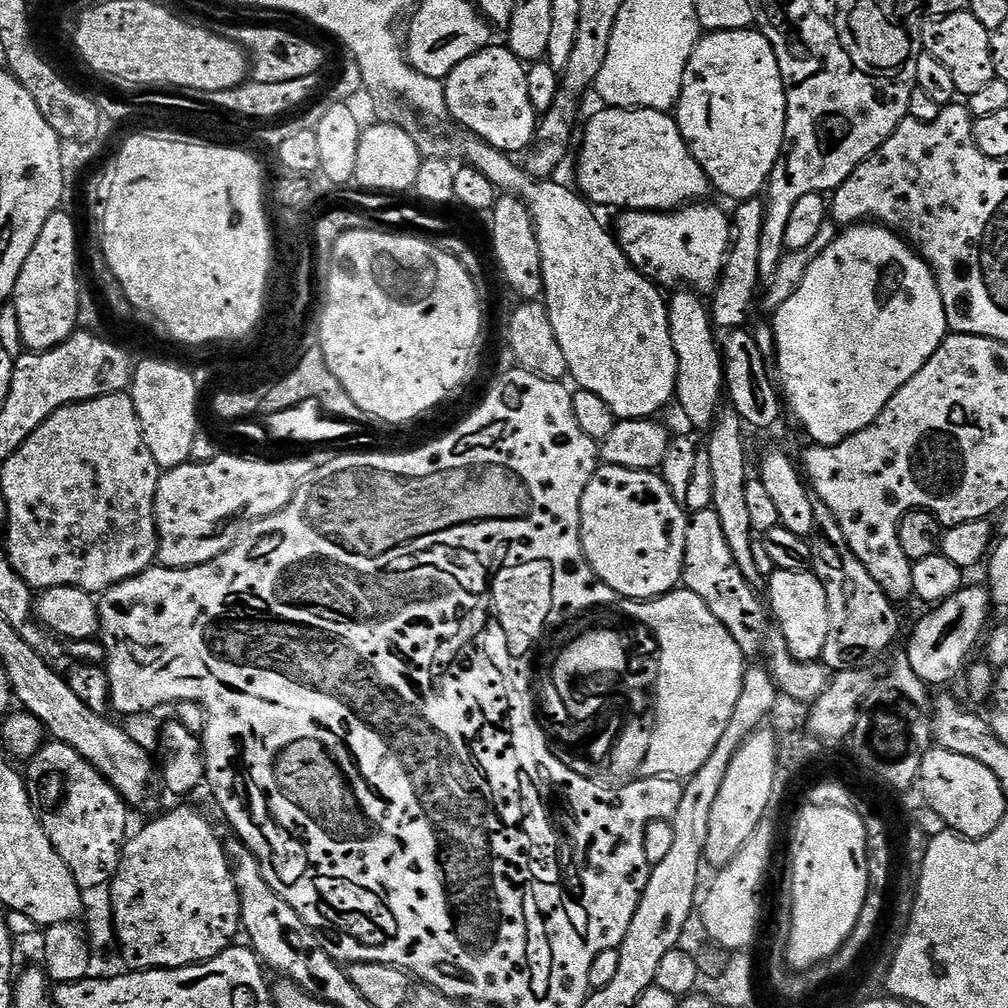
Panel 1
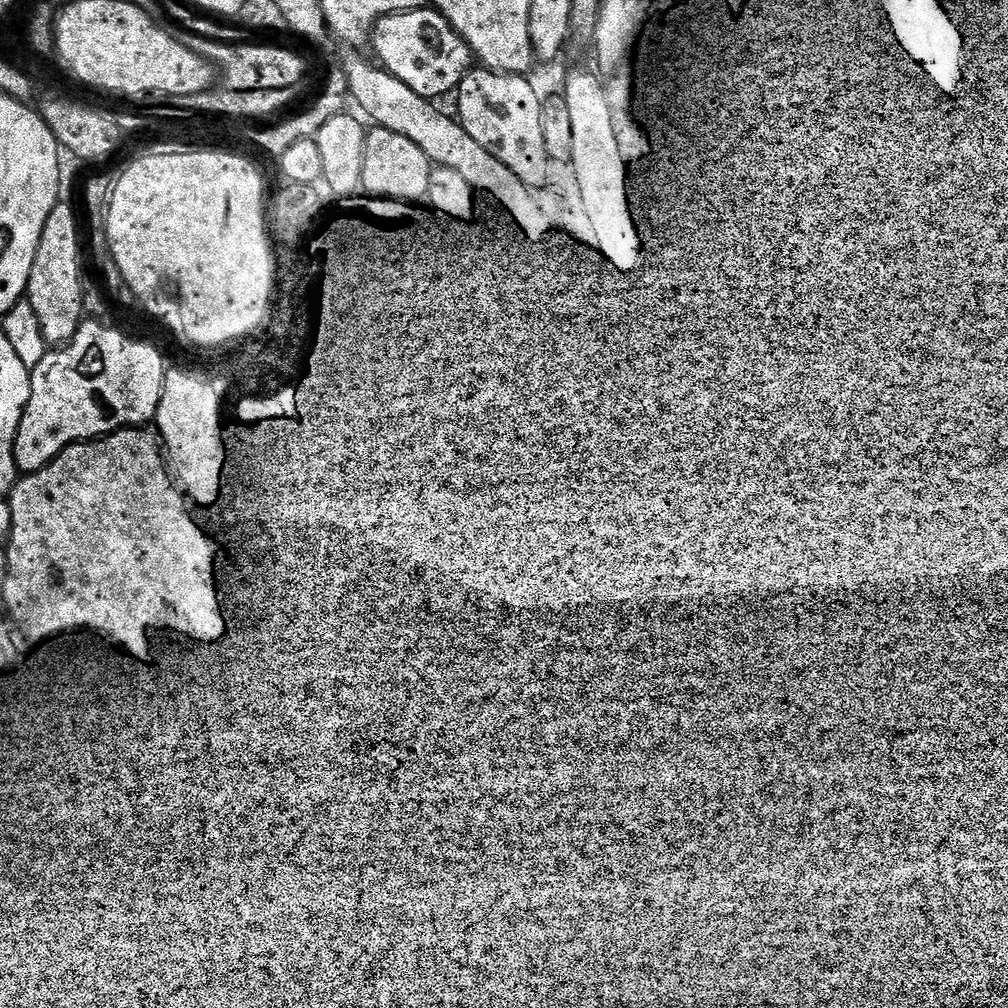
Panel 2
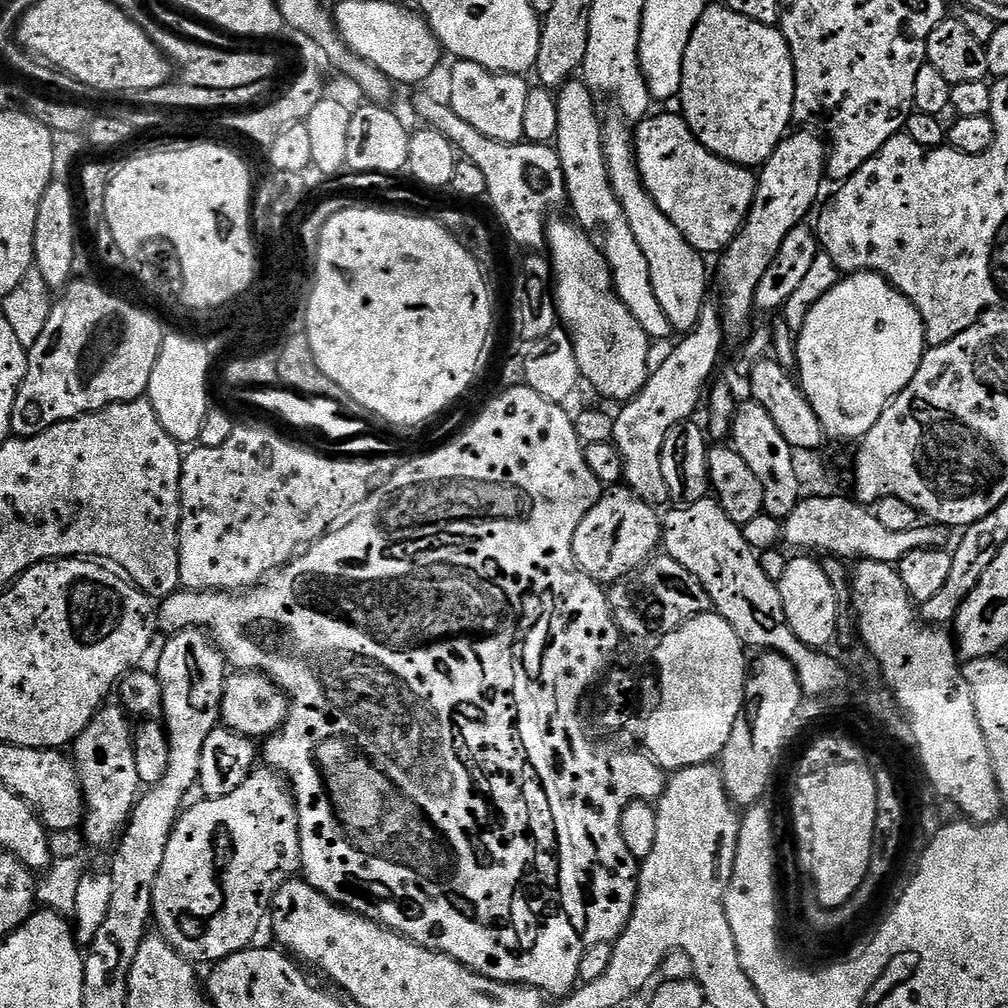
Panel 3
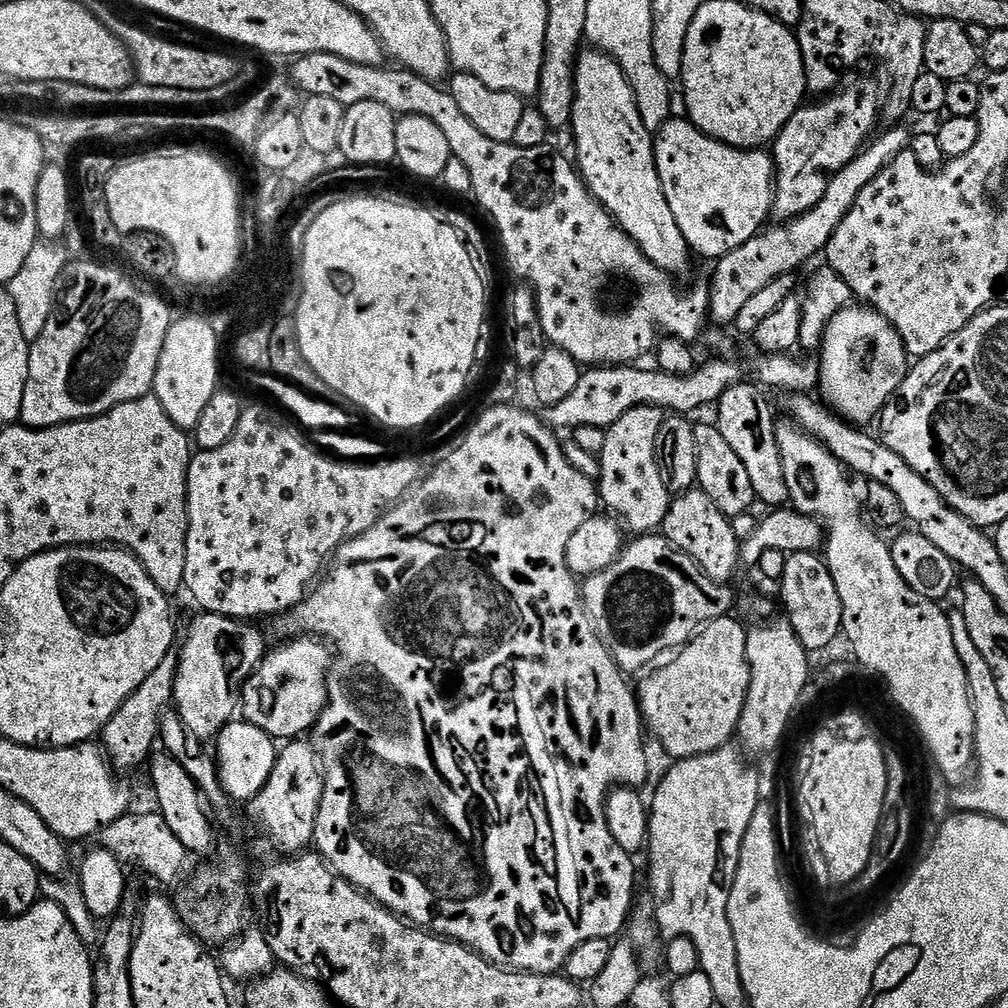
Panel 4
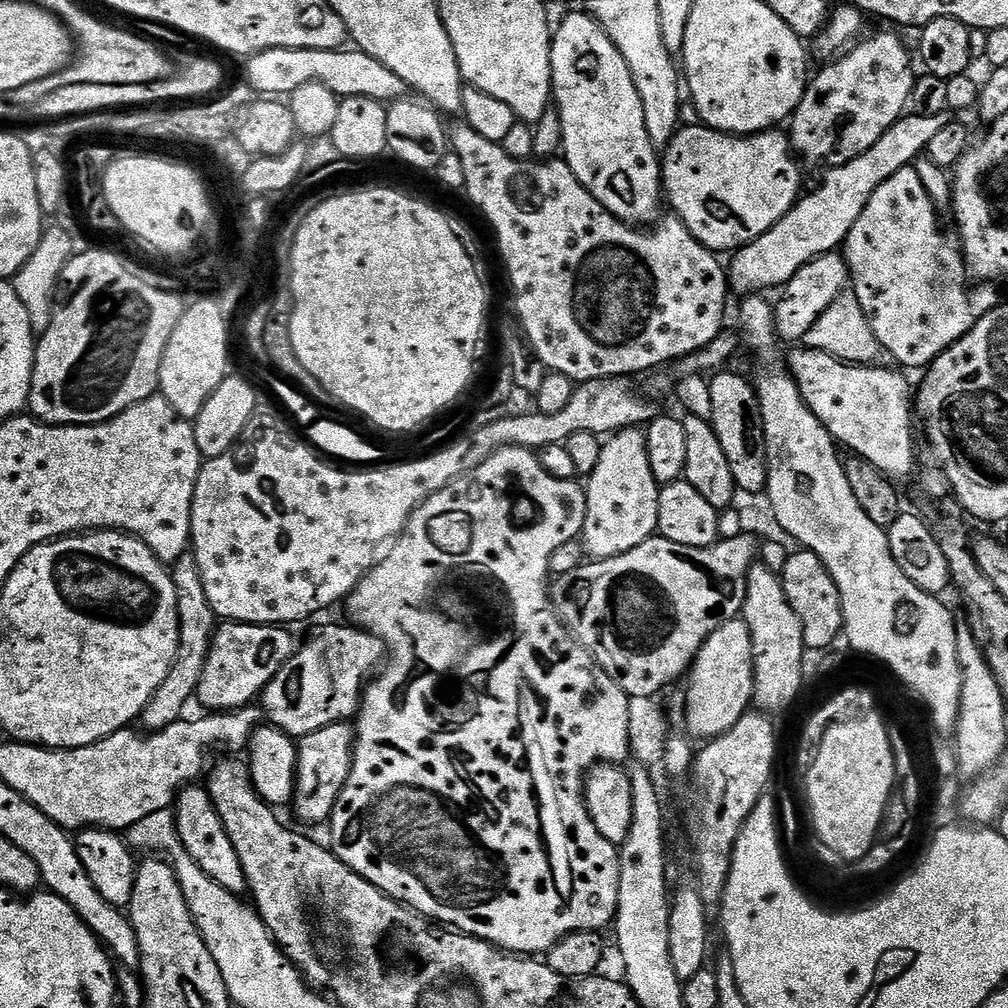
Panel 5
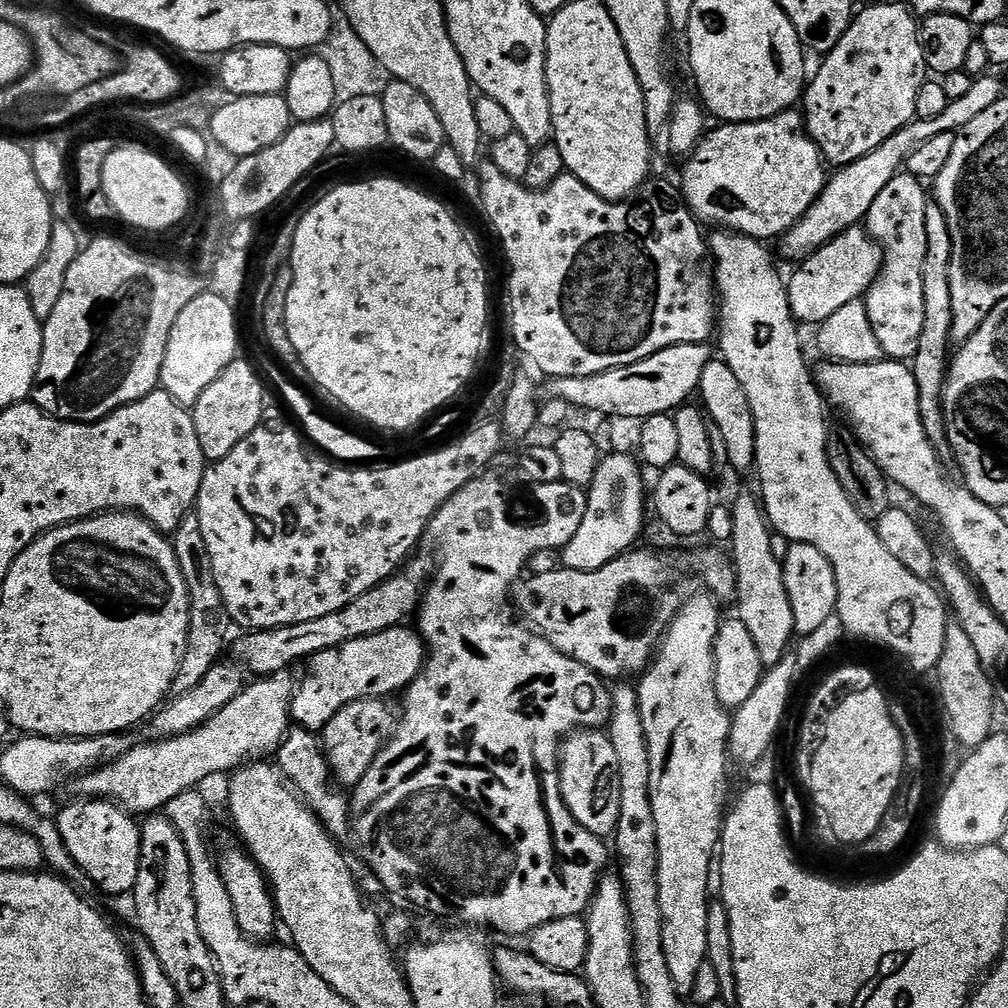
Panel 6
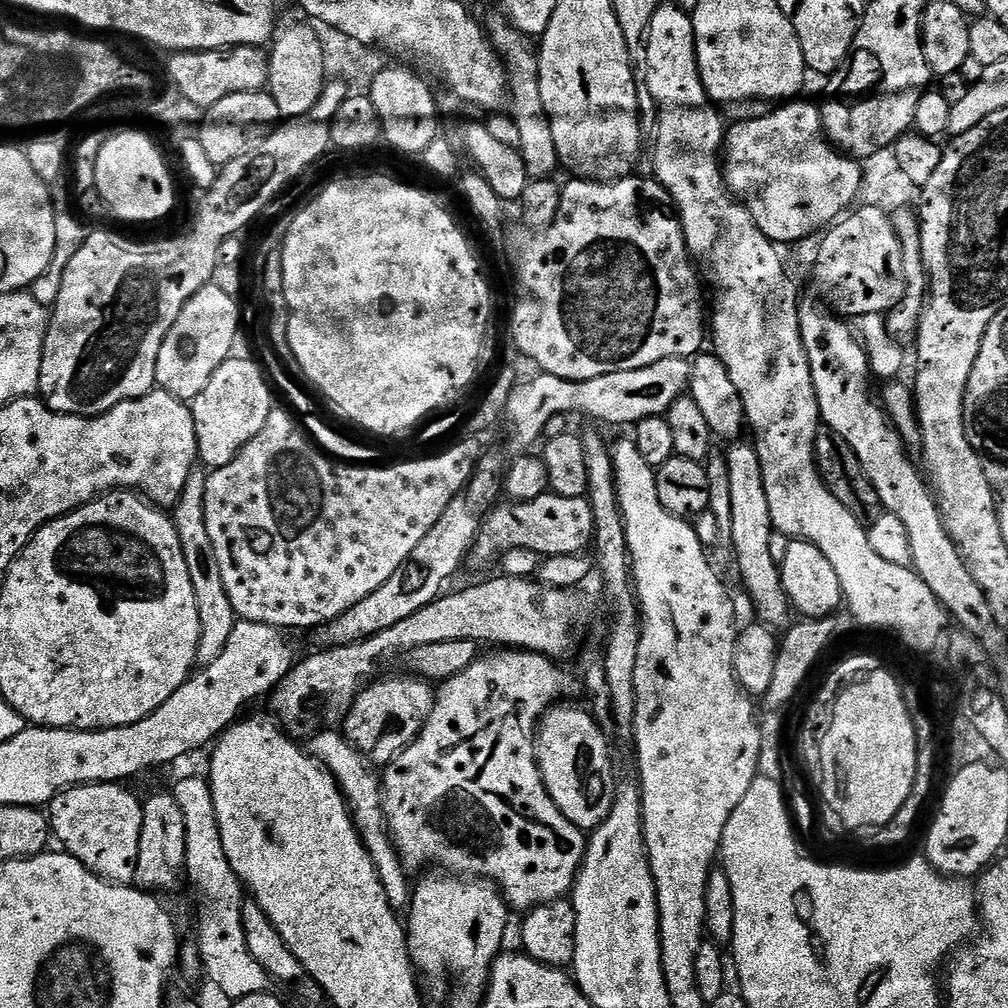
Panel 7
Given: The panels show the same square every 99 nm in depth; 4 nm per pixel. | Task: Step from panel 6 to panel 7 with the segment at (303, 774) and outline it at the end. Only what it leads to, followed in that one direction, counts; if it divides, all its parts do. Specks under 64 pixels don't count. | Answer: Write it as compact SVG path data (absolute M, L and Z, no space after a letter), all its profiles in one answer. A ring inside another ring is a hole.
M328 731L332 732L320 732L309 744L306 744L307 751L315 756L316 761L323 764L340 783L340 791L344 793L352 818L356 821L356 828L360 831L360 837L364 840L370 858L378 870L380 881L386 890L386 898L392 903L393 909L407 909L414 888L411 883L408 885L409 869L400 861L400 856L392 844L392 838L388 834L388 825L384 822L384 793L381 777L371 772L373 769L369 761L344 737L343 731Z

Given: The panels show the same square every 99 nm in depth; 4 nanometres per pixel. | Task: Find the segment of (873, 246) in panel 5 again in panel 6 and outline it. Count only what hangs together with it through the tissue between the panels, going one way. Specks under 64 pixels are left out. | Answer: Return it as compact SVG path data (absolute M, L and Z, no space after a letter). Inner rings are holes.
M898 174L886 190L874 198L874 206L870 206L866 217L868 232L884 252L884 265L862 303L866 306L866 314L870 314L870 326L874 326L878 346L882 346L885 357L901 362L910 362L918 354L926 314L922 294L922 268L926 262L924 188L916 177Z

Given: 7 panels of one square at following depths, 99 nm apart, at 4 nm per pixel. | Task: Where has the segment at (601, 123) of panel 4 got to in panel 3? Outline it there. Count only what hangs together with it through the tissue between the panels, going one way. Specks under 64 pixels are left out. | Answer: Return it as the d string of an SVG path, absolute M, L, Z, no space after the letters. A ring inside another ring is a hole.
M616 114L609 120L607 117L602 127L608 177L622 210L626 210L630 230L634 230L634 238L638 238L638 246L642 246L642 254L646 254L646 266L650 266L650 282L654 286L654 295L666 313L666 318L670 318L673 333L690 333L700 321L702 310L709 299L710 268L708 272L704 265L705 257L697 248L690 246L690 242L686 242L682 230L678 230L678 226L674 226L674 222L670 222L670 218L666 218L662 210L658 210L654 198L648 193L636 165L633 129Z

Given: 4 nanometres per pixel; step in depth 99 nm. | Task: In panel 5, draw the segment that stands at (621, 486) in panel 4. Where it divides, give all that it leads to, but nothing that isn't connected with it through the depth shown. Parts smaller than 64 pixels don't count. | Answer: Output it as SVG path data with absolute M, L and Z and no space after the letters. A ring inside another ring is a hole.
M624 428L613 432L602 443L598 466L586 480L586 518L582 548L592 560L614 558L642 546L658 532L658 498L661 485L650 470L646 438L640 428Z

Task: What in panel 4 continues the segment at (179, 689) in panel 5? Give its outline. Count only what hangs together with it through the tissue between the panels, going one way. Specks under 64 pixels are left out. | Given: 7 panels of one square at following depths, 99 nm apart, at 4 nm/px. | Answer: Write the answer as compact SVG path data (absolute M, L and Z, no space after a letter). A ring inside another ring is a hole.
M169 654L160 663L158 670L154 670L154 674L150 674L150 678L146 678L142 682L142 686L138 686L131 692L126 698L126 702L122 702L119 710L112 715L112 720L105 724L102 733L102 747L113 769L136 768L144 759L145 763L153 755L152 743L155 745L158 740L160 717L173 703L176 661L177 657Z

